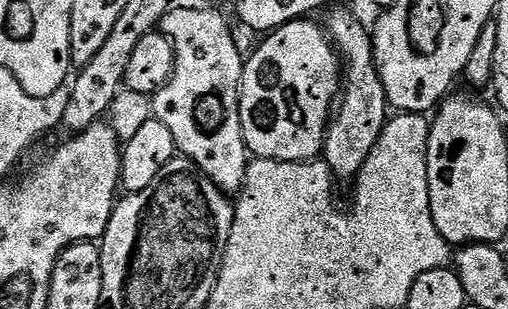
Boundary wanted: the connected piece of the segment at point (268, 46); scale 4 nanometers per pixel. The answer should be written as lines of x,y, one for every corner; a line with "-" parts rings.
303,18
293,20
284,26
280,26
276,31
269,33
265,37
266,40
254,53
249,53
248,59
245,61
242,70
242,90
238,98
240,106
240,126
242,127
242,137
246,143
247,149
259,160
283,160
284,162
296,162
304,164
312,160
319,159
323,155
324,145
326,143
326,129
332,119
332,109
336,104
336,97
339,95
340,89
344,84
344,76
340,71
340,57
331,41
328,39
327,33
318,24
313,24
313,19

